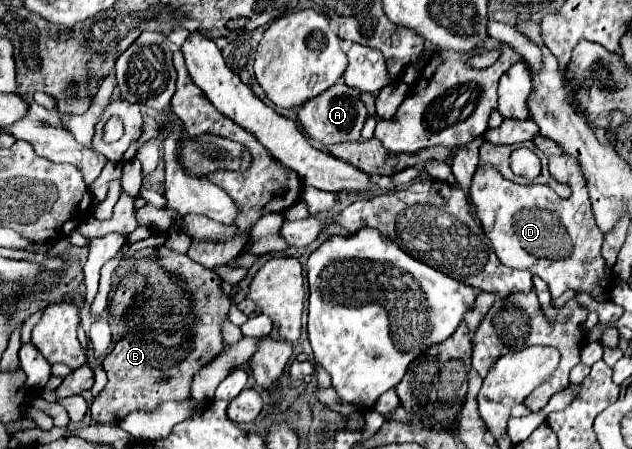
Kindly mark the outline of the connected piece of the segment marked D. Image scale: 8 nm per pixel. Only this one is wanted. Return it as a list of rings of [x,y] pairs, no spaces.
[[[535,136],[531,142],[535,142],[539,150],[545,150],[551,164],[551,174],[557,180],[573,180],[573,196],[569,200],[559,198],[557,204],[557,196],[551,188],[541,184],[515,184],[505,180],[497,168],[487,164],[485,168],[477,168],[469,186],[469,202],[473,206],[475,218],[481,222],[487,238],[491,240],[497,258],[505,266],[537,274],[547,282],[553,298],[559,298],[569,288],[593,296],[607,296],[613,278],[605,282],[605,260],[601,256],[603,234],[593,220],[581,166],[549,138]]]

